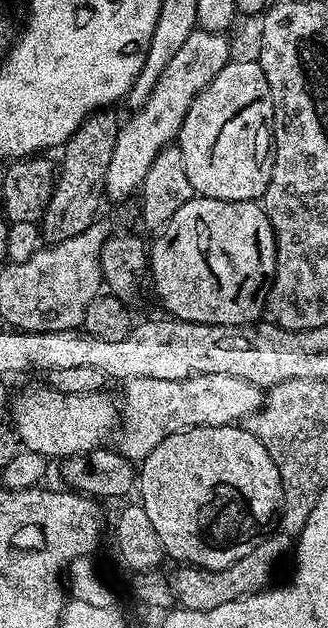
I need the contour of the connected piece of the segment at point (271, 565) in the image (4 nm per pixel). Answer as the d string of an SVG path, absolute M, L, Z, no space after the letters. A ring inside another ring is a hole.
M272 532L261 540L258 548L250 552L250 556L242 556L242 560L221 570L201 570L198 566L177 565L175 567L177 570L170 574L172 594L175 601L185 610L209 610L218 608L218 604L243 598L246 594L257 594L273 581L272 573L275 572L280 557L287 550L289 553L289 535L283 532Z

